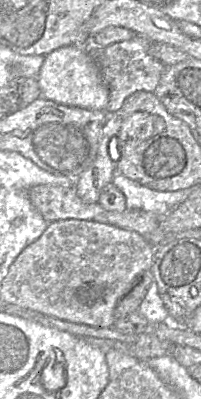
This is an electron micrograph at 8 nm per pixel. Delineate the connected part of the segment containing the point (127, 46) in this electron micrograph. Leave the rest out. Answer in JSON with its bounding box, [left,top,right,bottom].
[88,34,166,115]

